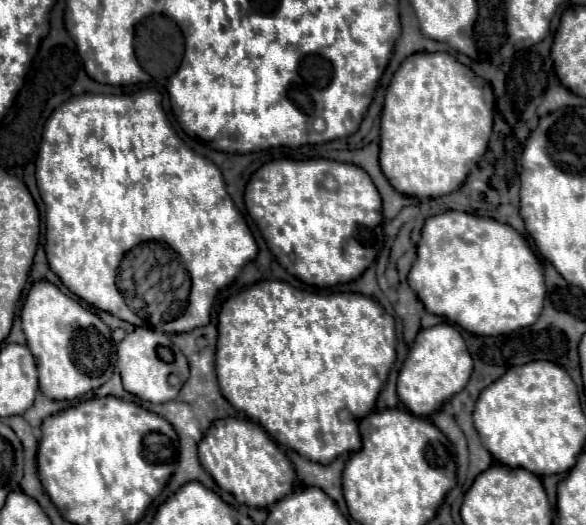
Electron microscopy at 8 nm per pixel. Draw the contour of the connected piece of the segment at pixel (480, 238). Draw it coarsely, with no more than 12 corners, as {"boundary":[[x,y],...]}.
{"boundary":[[425,221],[407,281],[475,335],[533,325],[543,269],[507,223]]}

